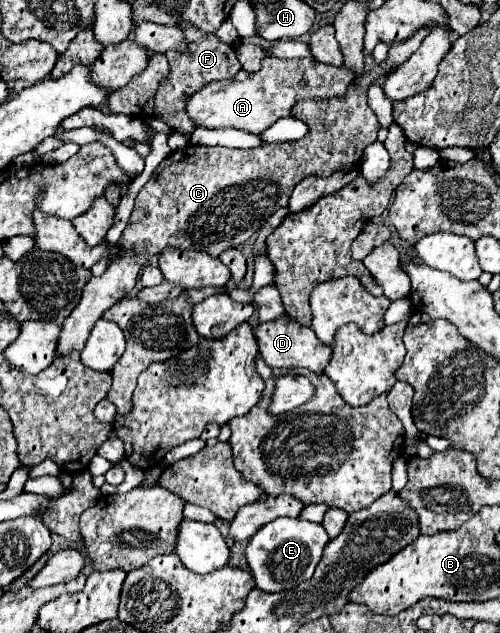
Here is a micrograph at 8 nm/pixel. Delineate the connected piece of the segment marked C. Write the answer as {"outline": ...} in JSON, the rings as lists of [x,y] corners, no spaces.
{"outline":[[[421,28],[411,40],[401,40],[391,46],[387,58],[371,72],[363,72],[361,78],[353,80],[343,98],[297,102],[291,116],[305,120],[309,126],[309,134],[299,142],[263,144],[251,150],[191,144],[185,150],[171,152],[141,188],[129,224],[119,240],[119,256],[109,262],[101,276],[89,280],[83,288],[81,302],[65,318],[57,352],[63,356],[83,350],[91,326],[107,308],[133,290],[139,270],[151,256],[173,246],[179,250],[205,250],[209,256],[217,258],[221,252],[247,242],[273,212],[285,208],[293,188],[303,178],[309,174],[329,176],[343,166],[355,164],[361,158],[363,148],[377,140],[375,130],[379,130],[379,122],[367,104],[367,88],[377,78],[391,74],[395,66],[407,62],[429,32],[431,28]]]}

